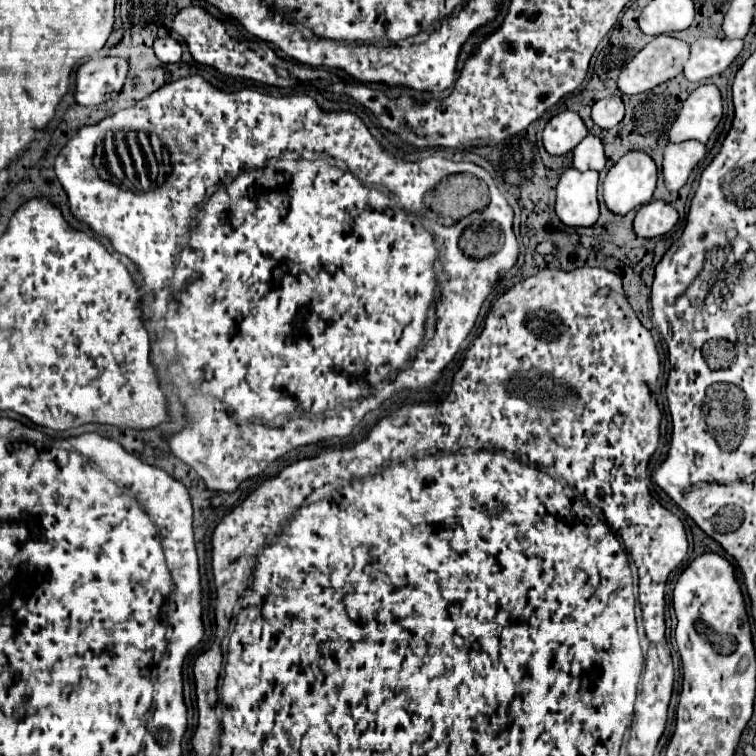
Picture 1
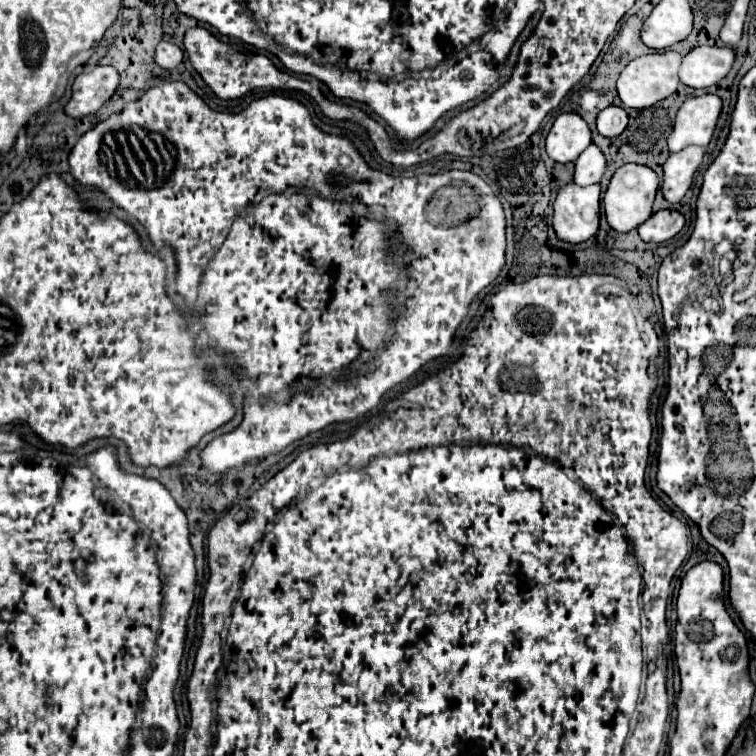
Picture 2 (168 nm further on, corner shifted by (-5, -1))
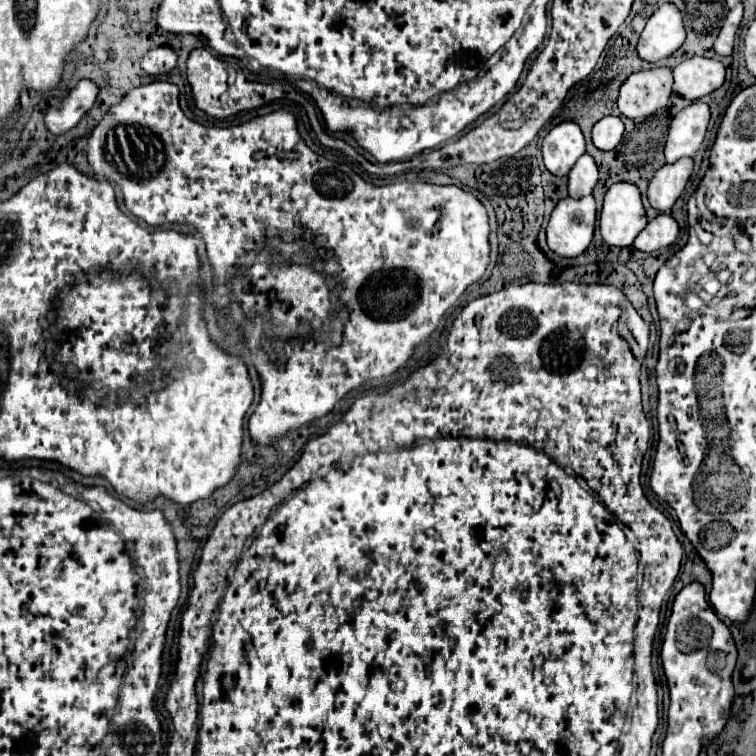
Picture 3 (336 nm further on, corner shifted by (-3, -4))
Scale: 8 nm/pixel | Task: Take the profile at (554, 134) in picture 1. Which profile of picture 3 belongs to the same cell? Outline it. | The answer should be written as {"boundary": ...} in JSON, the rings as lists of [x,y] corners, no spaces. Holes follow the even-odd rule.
{"boundary":[[[564,121],[556,125],[542,141],[544,165],[556,177],[568,175],[570,167],[584,153],[584,135],[574,121]]]}

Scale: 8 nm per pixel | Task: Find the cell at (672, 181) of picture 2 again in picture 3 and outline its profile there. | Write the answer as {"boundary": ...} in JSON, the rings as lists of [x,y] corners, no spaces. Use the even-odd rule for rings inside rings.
{"boundary":[[[684,157],[672,165],[660,167],[648,185],[648,203],[658,211],[668,211],[684,191],[692,175],[692,159]]]}

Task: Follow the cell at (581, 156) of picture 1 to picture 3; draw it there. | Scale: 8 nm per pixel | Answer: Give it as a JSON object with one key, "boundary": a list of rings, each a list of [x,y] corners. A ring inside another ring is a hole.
{"boundary":[[[584,153],[568,173],[568,195],[574,199],[586,197],[592,193],[596,183],[598,183],[598,167],[594,159],[588,153]]]}

